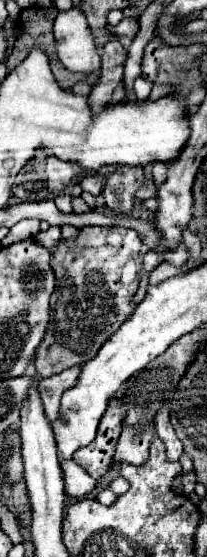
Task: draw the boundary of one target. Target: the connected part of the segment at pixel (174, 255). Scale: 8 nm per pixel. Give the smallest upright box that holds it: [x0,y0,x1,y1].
[164,238,188,267]

